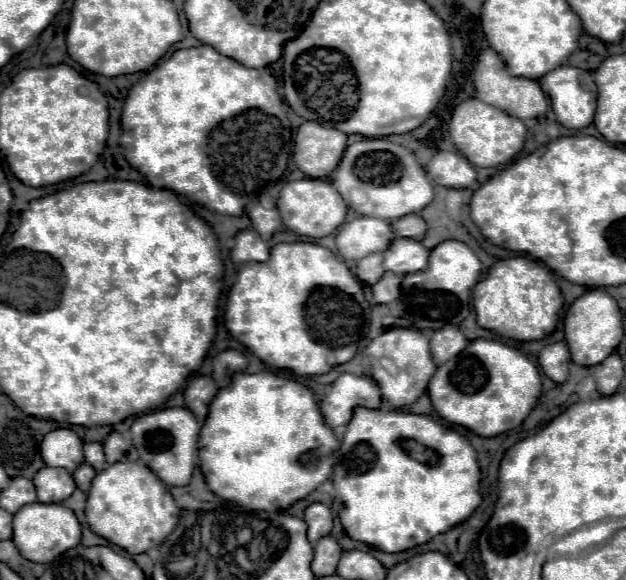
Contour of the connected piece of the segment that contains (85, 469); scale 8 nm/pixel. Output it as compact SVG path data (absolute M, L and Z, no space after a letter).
M83 462L83 464L75 470L73 478L75 478L75 482L77 482L77 488L81 488L83 492L87 492L89 486L91 486L91 480L95 478L95 470L93 470L93 466L89 466L87 462Z

